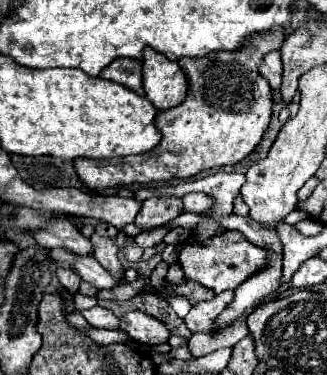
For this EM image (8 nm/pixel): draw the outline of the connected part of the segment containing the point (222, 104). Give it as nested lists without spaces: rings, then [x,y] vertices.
[[[274,26],[267,34],[263,34],[263,38],[253,38],[251,44],[243,52],[237,52],[237,56],[233,54],[231,60],[223,60],[221,52],[215,52],[205,58],[181,58],[179,66],[193,68],[193,76],[191,76],[187,100],[179,104],[177,108],[159,112],[155,118],[155,126],[161,132],[161,142],[153,150],[145,154],[137,154],[137,156],[99,160],[99,162],[89,160],[89,158],[77,158],[73,166],[81,182],[93,190],[103,190],[103,188],[115,188],[115,186],[129,186],[135,182],[163,182],[163,180],[173,180],[173,178],[191,178],[215,166],[219,168],[219,166],[241,162],[261,142],[261,136],[267,130],[269,120],[271,120],[271,106],[273,106],[271,86],[259,74],[259,64],[263,62],[265,54],[279,50],[283,40],[285,40],[285,30]]]

